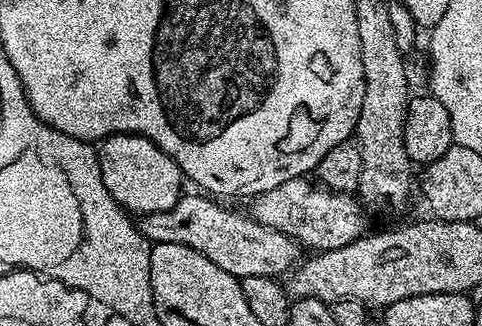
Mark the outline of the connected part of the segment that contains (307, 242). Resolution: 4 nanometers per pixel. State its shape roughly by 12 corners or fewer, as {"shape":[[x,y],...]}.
{"shape":[[309,178],[252,197],[254,220],[309,250],[363,234],[358,197]]}

